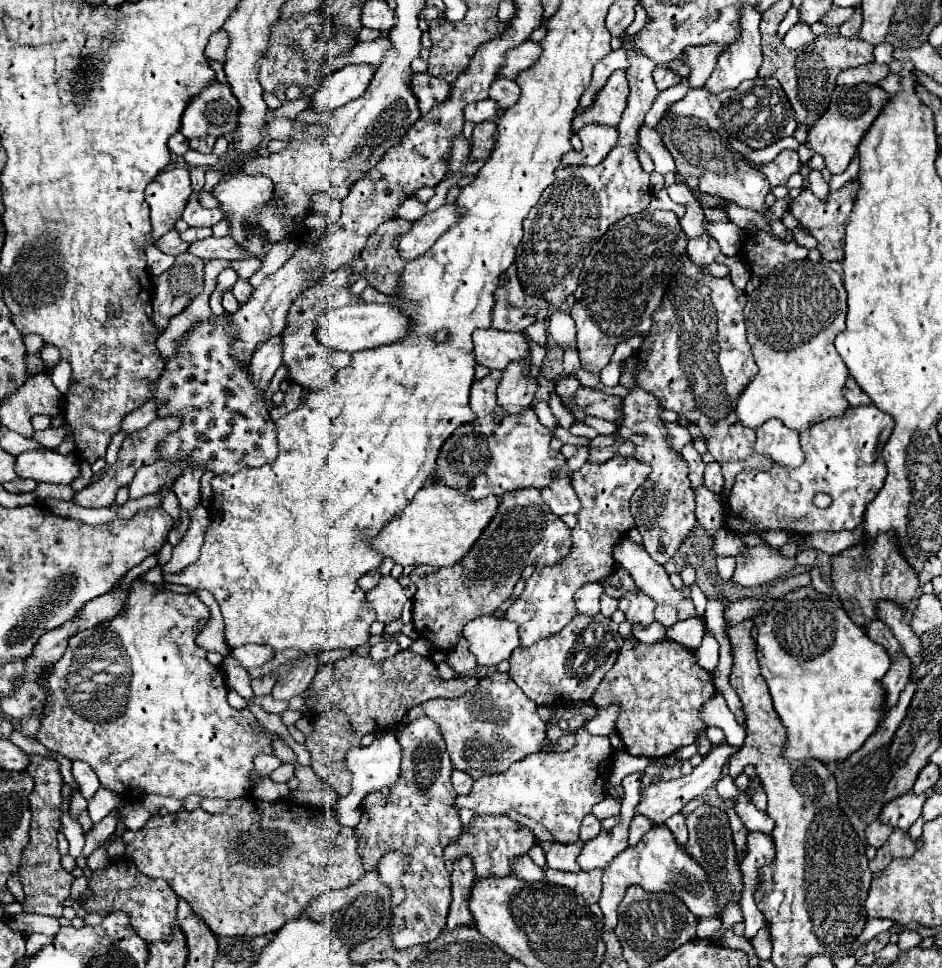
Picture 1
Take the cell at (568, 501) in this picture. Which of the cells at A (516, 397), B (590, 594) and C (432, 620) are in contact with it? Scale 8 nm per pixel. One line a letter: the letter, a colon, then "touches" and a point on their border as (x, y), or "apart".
A: apart
B: apart
C: touches (548, 506)

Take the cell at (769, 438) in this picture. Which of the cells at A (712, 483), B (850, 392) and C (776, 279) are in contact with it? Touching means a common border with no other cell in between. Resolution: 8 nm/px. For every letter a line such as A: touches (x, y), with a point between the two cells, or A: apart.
A: apart
B: apart
C: touches (778, 419)

